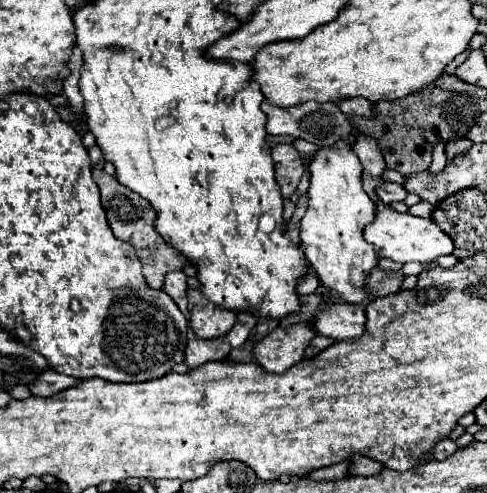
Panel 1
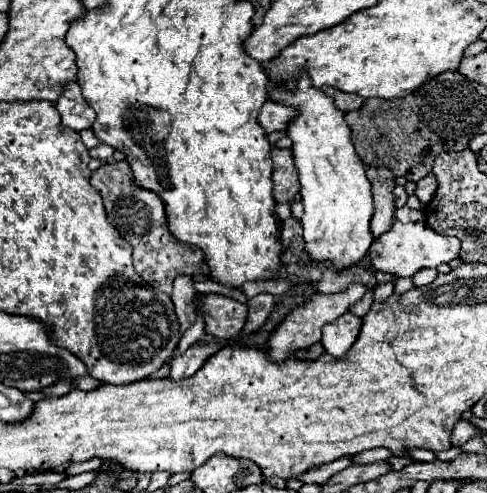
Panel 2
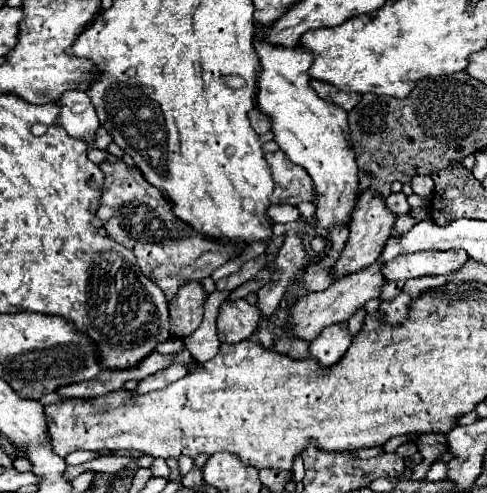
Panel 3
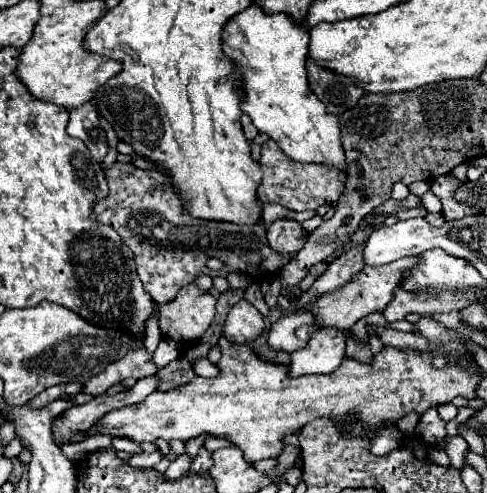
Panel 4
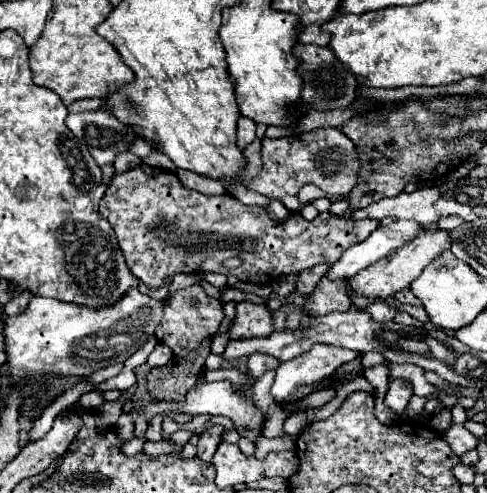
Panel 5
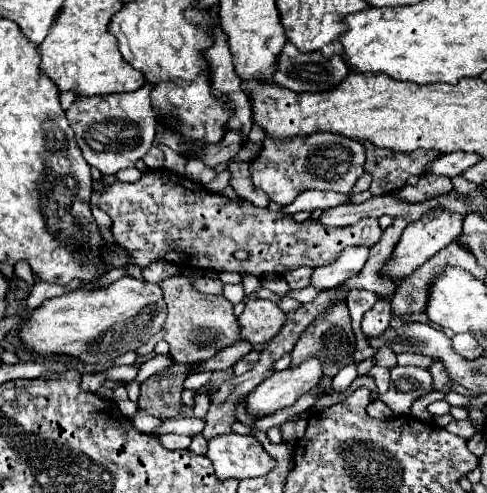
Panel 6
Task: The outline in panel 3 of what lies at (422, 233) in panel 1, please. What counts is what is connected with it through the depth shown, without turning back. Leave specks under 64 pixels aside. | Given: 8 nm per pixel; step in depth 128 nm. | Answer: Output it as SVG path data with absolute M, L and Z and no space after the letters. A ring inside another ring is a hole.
M416 252L400 256L384 264L384 276L390 282L406 282L410 278L432 276L432 274L452 274L460 270L470 256L466 252Z

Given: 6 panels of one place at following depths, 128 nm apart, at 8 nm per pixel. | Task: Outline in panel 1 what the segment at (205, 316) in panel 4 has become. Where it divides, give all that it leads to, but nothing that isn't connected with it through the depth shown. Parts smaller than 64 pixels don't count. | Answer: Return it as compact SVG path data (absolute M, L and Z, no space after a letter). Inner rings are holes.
M182 270L176 272L168 272L166 280L164 280L164 288L162 288L180 308L180 312L190 320L190 312L188 312L188 300L186 300L186 274Z

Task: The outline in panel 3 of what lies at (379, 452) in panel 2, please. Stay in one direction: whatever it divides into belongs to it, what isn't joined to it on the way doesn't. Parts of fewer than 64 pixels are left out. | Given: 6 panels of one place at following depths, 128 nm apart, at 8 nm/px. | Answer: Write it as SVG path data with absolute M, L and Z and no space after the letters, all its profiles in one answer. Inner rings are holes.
M415 434L401 435L391 438L383 445L384 452L394 453L396 449L405 442L414 441L417 438Z

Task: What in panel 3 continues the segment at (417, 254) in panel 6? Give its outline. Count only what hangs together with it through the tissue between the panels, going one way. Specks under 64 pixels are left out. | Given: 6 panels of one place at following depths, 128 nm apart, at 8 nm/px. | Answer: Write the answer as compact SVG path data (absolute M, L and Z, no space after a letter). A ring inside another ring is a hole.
M378 260L374 262L372 266L360 270L360 272L354 272L354 274L348 274L340 280L336 280L336 284L332 284L330 288L322 290L322 292L316 292L316 294L306 294L302 296L294 310L292 310L292 328L296 328L296 332L300 332L300 338L310 342L314 340L326 326L330 324L342 324L342 322L348 322L358 308L362 308L368 300L372 298L378 298L384 284L386 284L386 278L382 274L382 268L384 264Z

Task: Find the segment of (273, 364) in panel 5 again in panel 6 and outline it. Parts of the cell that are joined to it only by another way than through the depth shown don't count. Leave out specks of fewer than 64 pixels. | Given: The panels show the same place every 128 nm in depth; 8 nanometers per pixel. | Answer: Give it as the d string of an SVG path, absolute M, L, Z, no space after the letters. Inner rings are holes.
M250 350L246 356L242 356L234 366L232 366L232 372L238 376L238 374L244 374L244 372L248 372L254 364L256 364L256 360L260 358L260 350Z

